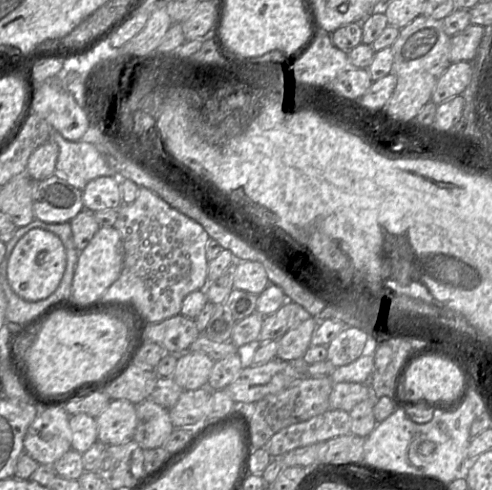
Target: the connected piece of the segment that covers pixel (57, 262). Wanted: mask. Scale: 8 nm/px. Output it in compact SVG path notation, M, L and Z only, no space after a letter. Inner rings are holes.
M32 228L16 243L8 260L7 276L13 291L27 301L49 297L58 287L66 268L66 251L61 239L51 231Z

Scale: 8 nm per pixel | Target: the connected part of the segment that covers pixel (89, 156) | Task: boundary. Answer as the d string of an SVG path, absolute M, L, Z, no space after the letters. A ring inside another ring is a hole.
M52 129L52 141L59 147L54 175L83 191L93 179L115 176L96 146L87 142L71 142Z

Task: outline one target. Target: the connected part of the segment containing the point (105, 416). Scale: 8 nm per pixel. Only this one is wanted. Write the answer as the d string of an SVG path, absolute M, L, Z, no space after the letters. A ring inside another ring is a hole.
M111 400L96 422L99 442L106 446L123 444L133 438L137 423L135 405L128 400Z

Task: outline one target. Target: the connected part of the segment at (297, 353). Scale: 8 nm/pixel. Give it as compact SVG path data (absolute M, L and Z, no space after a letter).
M313 317L299 323L278 340L276 359L287 362L301 362L311 346L311 337L319 321Z

